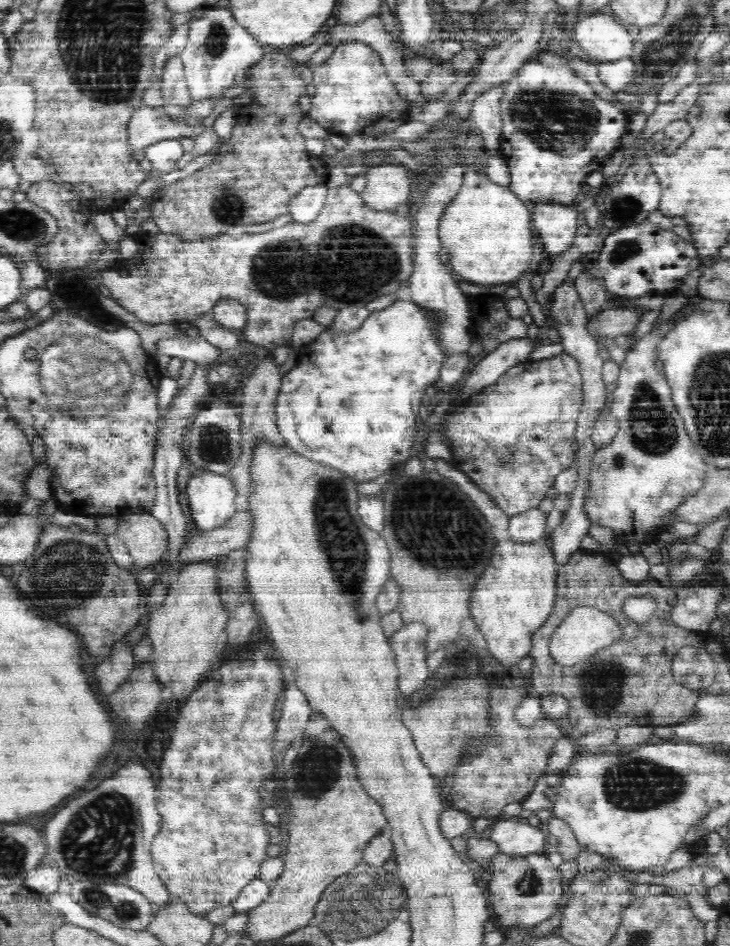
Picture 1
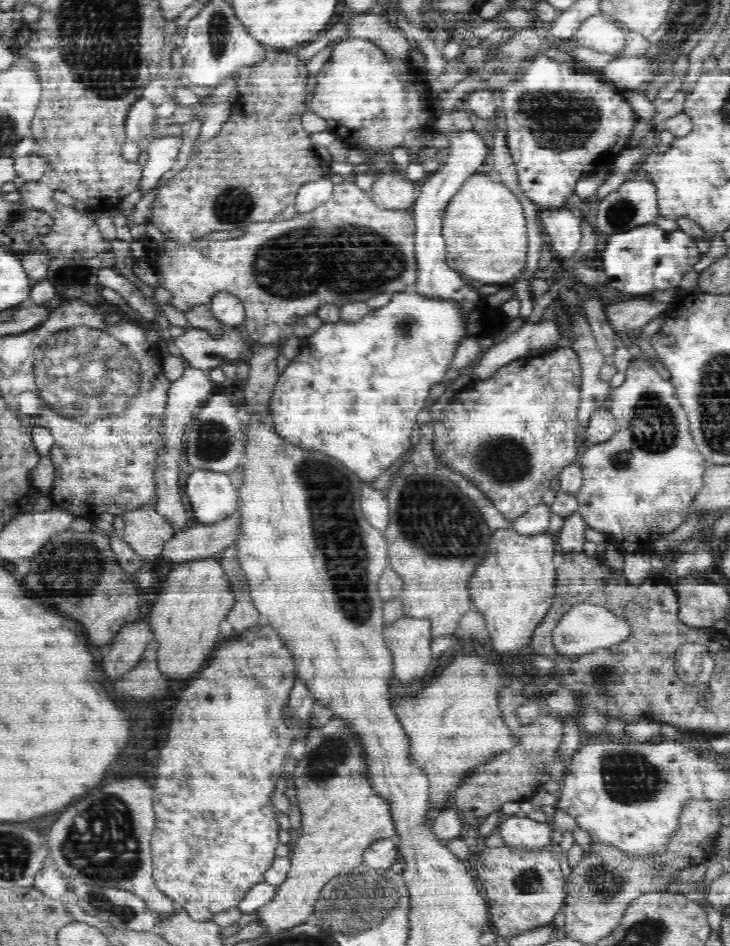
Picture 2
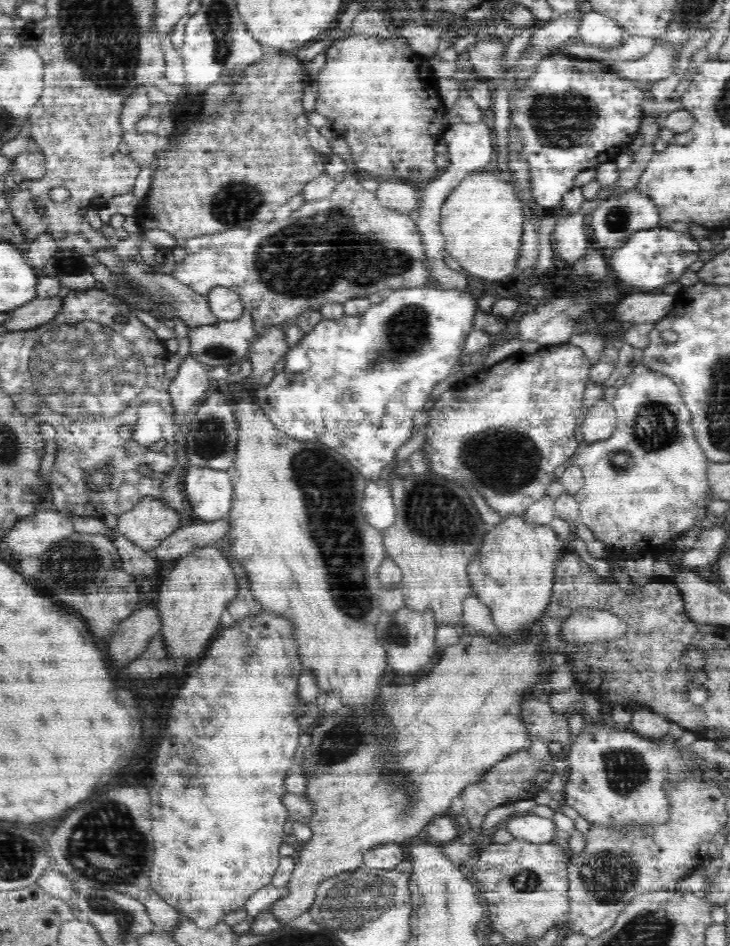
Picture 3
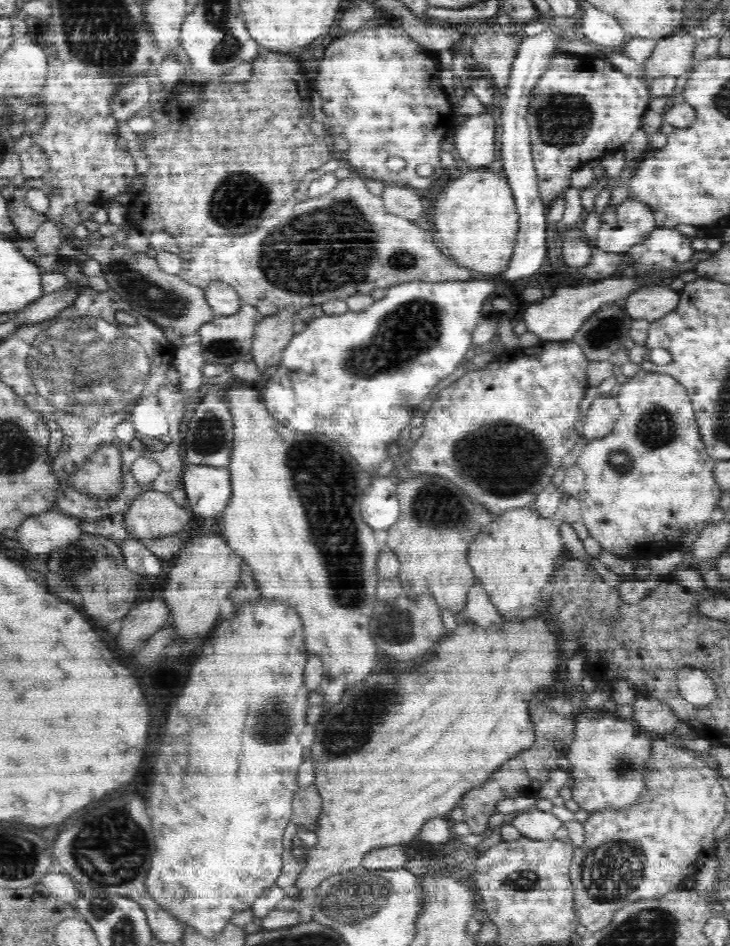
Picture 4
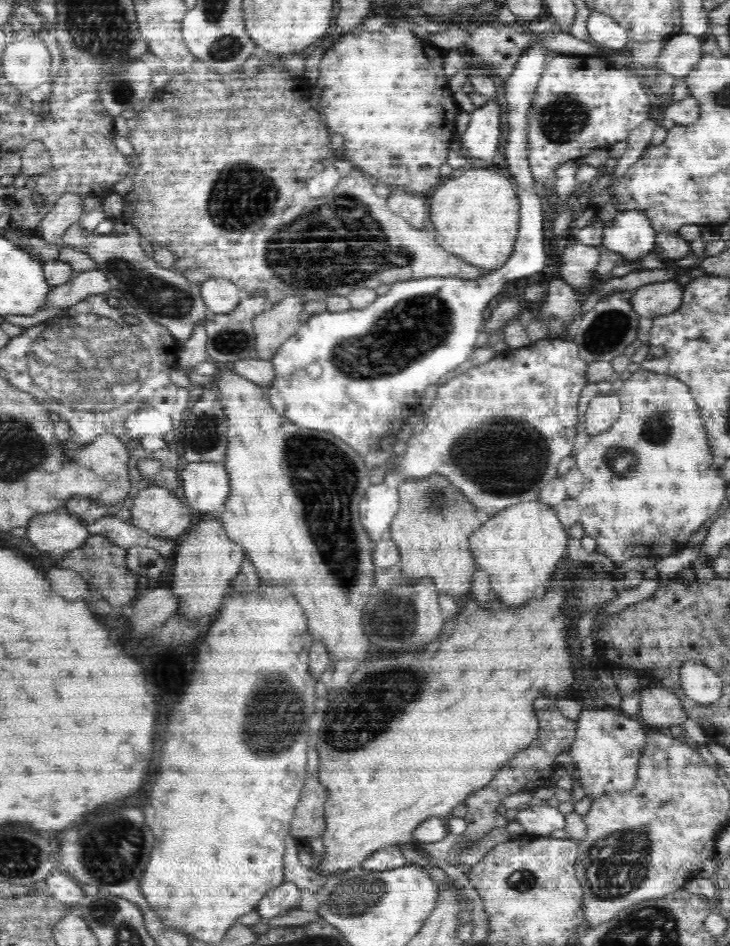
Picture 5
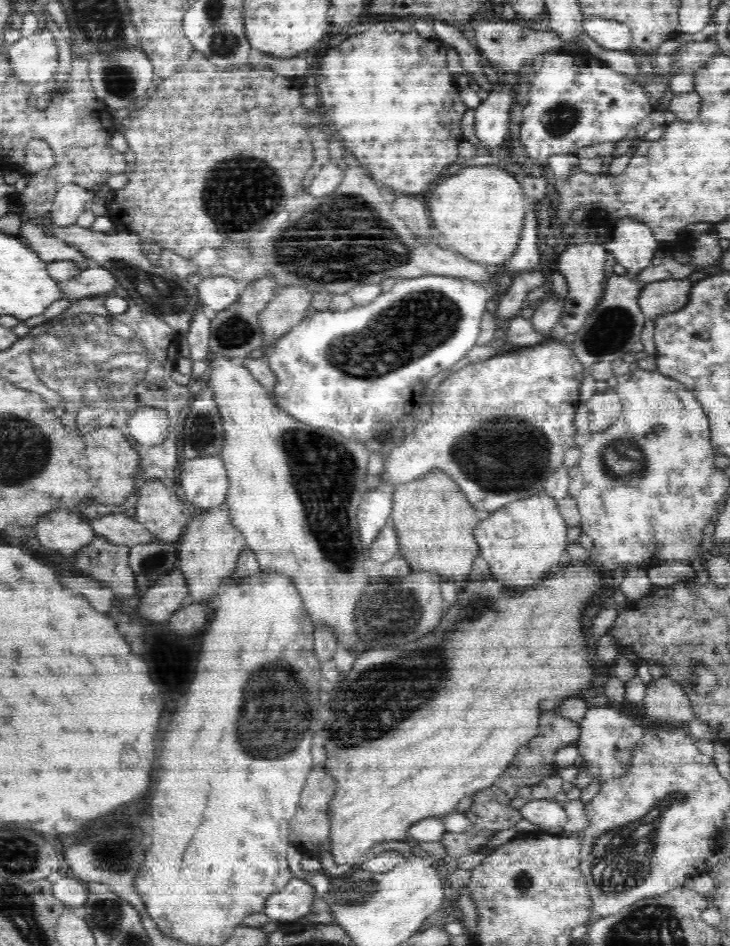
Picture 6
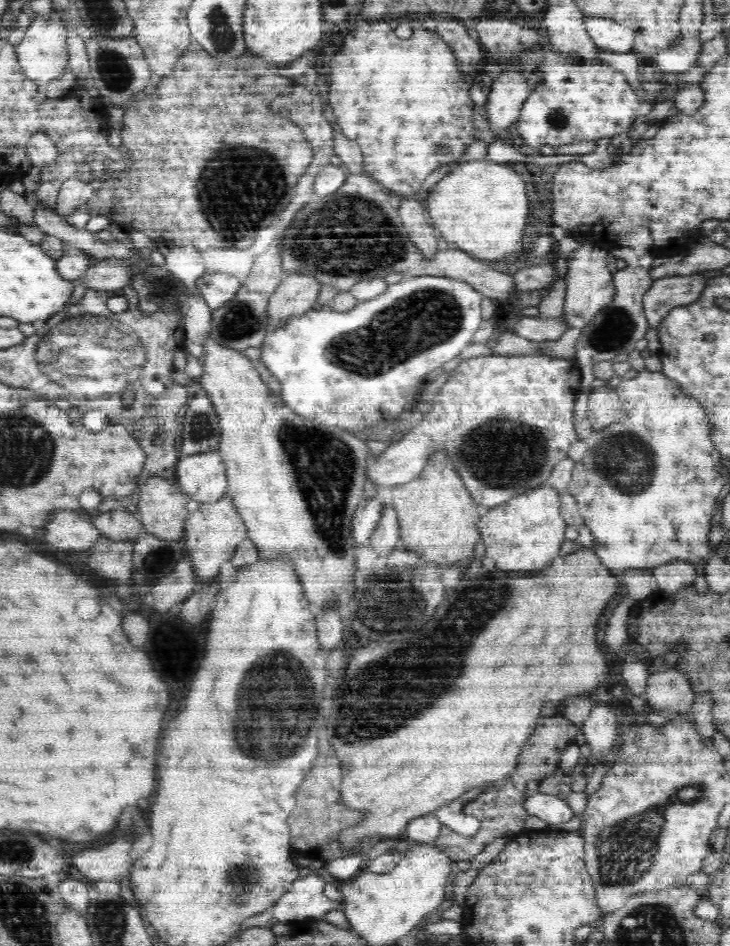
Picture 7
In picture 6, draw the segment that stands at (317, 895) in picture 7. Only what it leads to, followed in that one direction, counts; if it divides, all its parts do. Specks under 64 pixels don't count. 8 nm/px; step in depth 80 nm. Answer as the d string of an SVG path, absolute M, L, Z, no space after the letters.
M294 877L284 889L268 898L263 912L270 921L298 921L304 915L314 912L314 898L316 895L312 886Z

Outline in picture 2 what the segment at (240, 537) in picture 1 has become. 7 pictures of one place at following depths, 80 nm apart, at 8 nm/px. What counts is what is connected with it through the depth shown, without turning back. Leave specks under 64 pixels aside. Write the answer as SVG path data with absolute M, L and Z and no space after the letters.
M232 515L214 524L191 523L166 542L161 558L178 562L221 554L236 544L240 534L239 515Z

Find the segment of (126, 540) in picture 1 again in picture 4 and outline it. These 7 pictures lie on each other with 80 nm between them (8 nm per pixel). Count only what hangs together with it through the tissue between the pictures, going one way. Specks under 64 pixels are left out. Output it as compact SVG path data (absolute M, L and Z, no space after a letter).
M158 490L140 493L123 517L128 537L138 540L173 536L195 523L189 508L178 505L169 493Z

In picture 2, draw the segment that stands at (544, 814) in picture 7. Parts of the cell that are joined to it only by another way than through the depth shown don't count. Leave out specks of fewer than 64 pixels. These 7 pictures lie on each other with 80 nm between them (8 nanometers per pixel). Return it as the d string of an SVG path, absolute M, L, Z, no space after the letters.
M524 815L505 816L495 831L502 837L504 845L547 847L552 844L552 826L530 820Z

